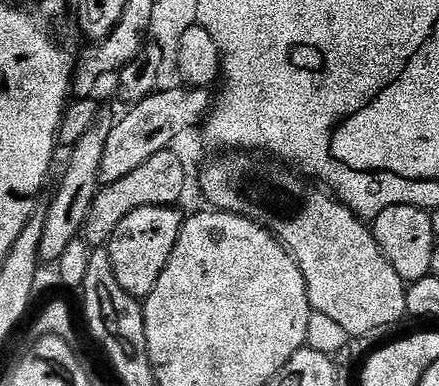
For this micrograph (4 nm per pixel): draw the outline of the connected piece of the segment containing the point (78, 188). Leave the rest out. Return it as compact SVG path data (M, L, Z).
M101 104L93 118L91 128L84 137L80 137L77 145L71 148L66 169L62 175L58 191L50 205L46 207L44 234L41 237L39 258L43 261L56 263L71 244L72 240L79 238L83 225L87 221L92 201L98 195L101 183L99 181L100 165L103 164L104 149L107 148L108 136L117 123L117 116L113 109Z

